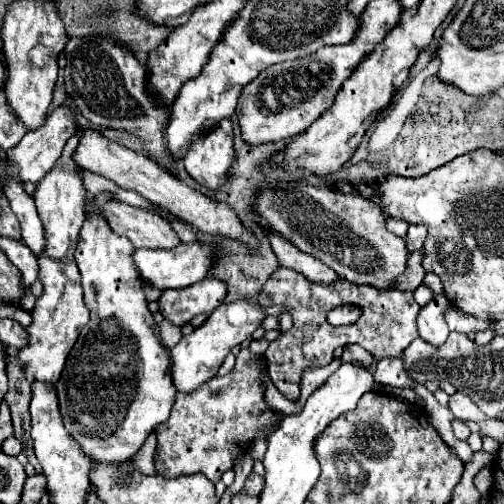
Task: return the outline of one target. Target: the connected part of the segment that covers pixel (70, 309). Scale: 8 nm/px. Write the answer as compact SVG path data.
M73 135L65 149L61 159L55 163L55 167L37 183L37 189L33 193L39 217L43 221L45 229L45 249L37 257L39 261L39 281L43 283L43 295L37 299L33 309L33 323L27 327L29 343L19 351L21 363L25 371L31 371L31 377L39 381L51 381L57 383L65 359L75 345L81 325L87 325L89 311L83 303L83 287L81 287L81 275L75 263L75 249L79 241L79 231L85 221L85 203L87 203L87 191L81 183L81 177L77 175L79 167L73 161L73 151L77 149L79 137Z

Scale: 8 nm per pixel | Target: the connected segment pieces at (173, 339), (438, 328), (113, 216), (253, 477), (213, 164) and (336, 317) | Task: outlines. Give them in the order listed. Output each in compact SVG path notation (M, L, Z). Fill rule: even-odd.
M167 319L159 323L159 329L161 329L161 341L163 341L163 345L165 345L167 349L175 347L175 343L179 343L179 337L183 337L183 335L181 335L181 327L179 327L179 325L173 325L173 323L167 321Z
M439 293L425 307L421 307L421 311L417 315L419 337L435 347L445 343L445 339L449 335L449 327L443 319L447 307L449 307L449 299L445 297L445 293Z
M115 199L107 201L107 205L103 205L99 213L113 233L127 237L137 249L171 249L181 243L171 225L159 213L133 207Z
M251 473L249 477L247 477L247 481L245 481L245 485L243 485L243 493L247 493L247 495L259 495L261 493L261 489L263 489L263 477L259 477L257 473Z
M223 119L219 127L191 145L183 163L195 183L211 191L217 191L223 183L227 183L227 171L235 157L233 137L231 119Z
M345 305L345 307L337 307L335 311L331 311L329 313L329 321L335 323L335 325L351 325L359 315L361 315L359 307Z

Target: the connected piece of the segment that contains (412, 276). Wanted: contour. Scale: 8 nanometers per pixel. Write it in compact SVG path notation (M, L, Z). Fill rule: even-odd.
M421 251L409 253L409 257L407 257L407 269L403 271L403 275L399 275L399 279L395 279L395 289L415 291L423 283L425 269L421 265L421 259L423 259Z

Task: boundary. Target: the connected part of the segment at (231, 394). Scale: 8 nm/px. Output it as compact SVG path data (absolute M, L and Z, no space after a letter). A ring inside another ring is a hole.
M241 349L229 375L209 379L203 383L203 387L199 387L199 391L191 391L191 395L177 393L177 401L169 419L155 429L155 467L159 473L167 477L201 473L211 483L217 483L227 469L233 469L235 459L249 451L251 443L263 429L269 433L277 429L277 423L283 419L283 415L271 411L265 403L265 363L267 361L261 355L255 355L249 349Z

